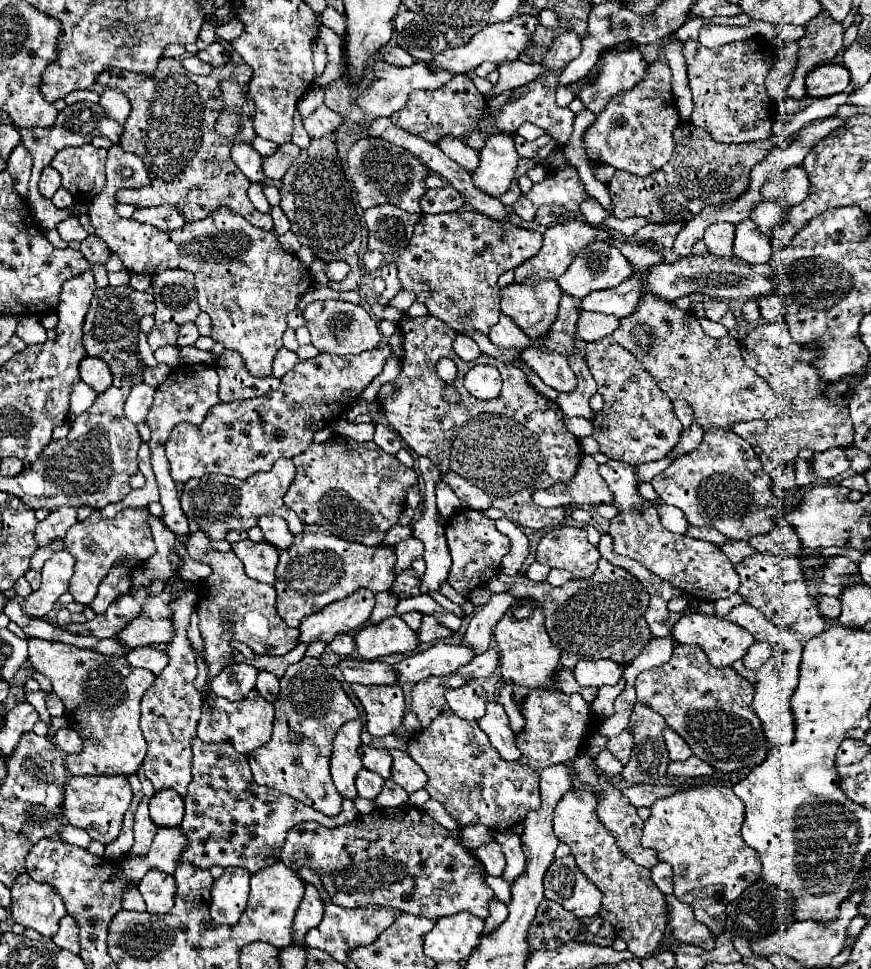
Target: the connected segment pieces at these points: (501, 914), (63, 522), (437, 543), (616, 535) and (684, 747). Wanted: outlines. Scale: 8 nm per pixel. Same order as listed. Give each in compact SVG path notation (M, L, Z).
M494 898L492 902L488 902L488 910L490 910L490 916L486 918L484 932L486 932L486 934L492 934L500 924L506 922L506 918L508 918L508 908Z
M60 506L46 520L42 520L36 526L36 542L38 542L38 546L44 546L54 538L64 538L68 528L78 522L76 512L78 512L78 506Z
M418 458L418 470L420 476L424 480L424 504L422 504L422 516L414 522L414 536L420 538L424 542L424 562L426 562L426 574L420 580L420 592L428 592L428 590L436 590L448 576L450 570L450 550L446 544L446 532L444 532L444 522L442 516L436 508L436 486L440 484L440 472L438 468L428 460L428 458Z
M610 460L600 466L600 474L606 480L610 492L614 494L612 504L618 508L618 514L610 520L610 530L608 530L608 534L614 538L616 554L624 554L638 560L652 574L660 576L662 580L668 580L672 586L682 588L700 600L714 602L720 598L730 598L732 594L738 592L740 578L732 562L728 562L728 558L722 554L718 546L690 536L668 532L662 526L658 516L660 502L650 502L640 496L640 490L636 486L638 478L634 466Z
M672 728L664 730L664 742L670 744L670 760L688 760L692 756L692 748Z

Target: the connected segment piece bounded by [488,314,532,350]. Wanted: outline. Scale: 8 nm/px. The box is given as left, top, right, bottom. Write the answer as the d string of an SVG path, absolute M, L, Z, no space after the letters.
M506 314L500 316L498 324L490 328L488 338L492 344L500 346L500 348L516 348L516 350L524 350L530 342L530 338L514 324L512 318L508 318Z

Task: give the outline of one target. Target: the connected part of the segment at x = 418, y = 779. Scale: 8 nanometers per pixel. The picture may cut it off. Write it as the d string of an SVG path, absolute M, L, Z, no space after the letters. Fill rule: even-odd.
M390 750L390 756L394 758L392 764L392 780L398 782L408 794L420 790L426 786L426 774L416 762L402 750Z

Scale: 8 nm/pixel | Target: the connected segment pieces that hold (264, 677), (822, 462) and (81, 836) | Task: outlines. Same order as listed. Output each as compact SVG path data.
M258 672L258 682L256 682L256 690L266 698L266 700L274 700L280 692L280 680L272 674L272 672Z
M836 446L836 448L828 448L824 452L816 452L814 462L812 462L814 472L824 480L836 478L842 472L846 472L852 464L850 458L846 456L846 450L848 450L846 446Z
M66 824L66 828L64 828L64 832L60 834L60 838L62 838L64 842L70 842L70 844L76 844L76 846L82 846L82 848L86 848L86 846L92 842L92 838L88 836L86 830L76 828L76 826L70 826L70 824Z

